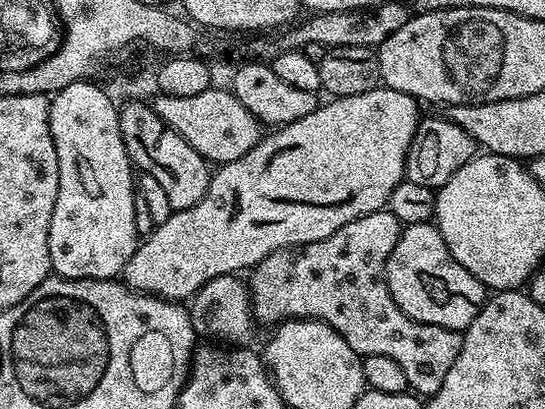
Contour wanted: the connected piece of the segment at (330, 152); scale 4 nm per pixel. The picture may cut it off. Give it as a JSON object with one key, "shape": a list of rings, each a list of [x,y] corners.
{"shape":[[[377,86],[366,90],[366,94],[350,94],[349,96],[338,96],[327,101],[329,104],[321,103],[306,118],[298,118],[298,122],[281,124],[269,134],[261,135],[260,141],[242,158],[234,158],[234,162],[219,165],[212,172],[212,180],[208,183],[206,194],[202,194],[202,202],[194,202],[181,212],[173,212],[166,222],[155,225],[149,236],[143,237],[137,243],[130,262],[126,262],[122,273],[123,283],[136,292],[146,292],[149,296],[161,296],[163,300],[173,302],[184,302],[195,296],[200,288],[206,286],[214,278],[219,276],[230,276],[243,273],[242,270],[251,270],[261,264],[270,254],[274,254],[283,248],[294,248],[301,244],[313,244],[322,238],[330,238],[334,230],[342,230],[346,222],[354,222],[354,218],[362,218],[366,214],[374,214],[381,211],[387,205],[390,194],[394,194],[394,186],[398,186],[405,179],[406,158],[410,146],[414,142],[416,127],[422,119],[420,113],[421,105],[410,94],[402,94],[402,90],[394,90]]]}

